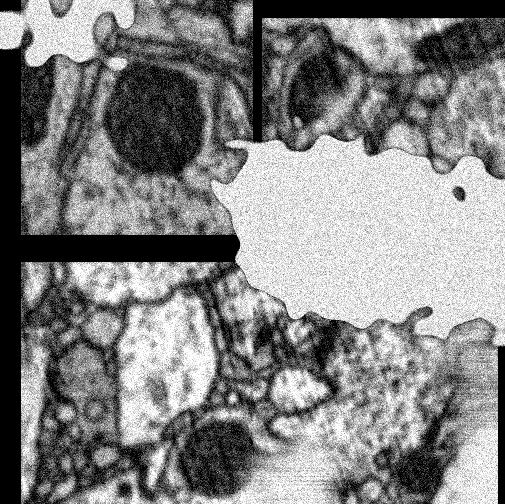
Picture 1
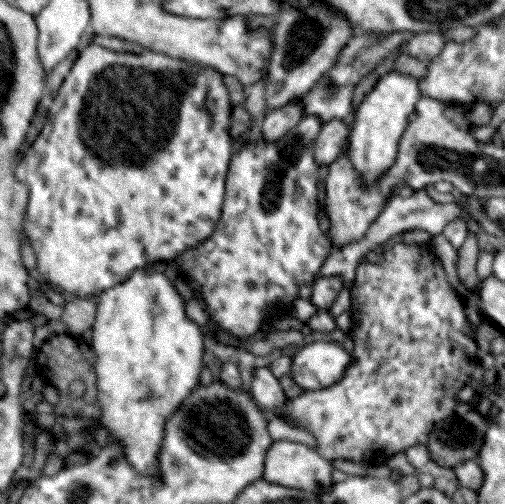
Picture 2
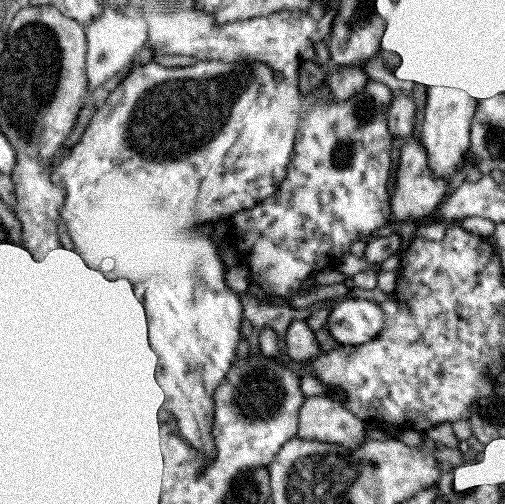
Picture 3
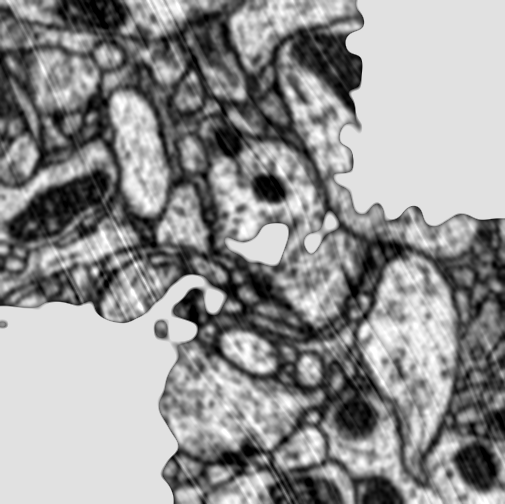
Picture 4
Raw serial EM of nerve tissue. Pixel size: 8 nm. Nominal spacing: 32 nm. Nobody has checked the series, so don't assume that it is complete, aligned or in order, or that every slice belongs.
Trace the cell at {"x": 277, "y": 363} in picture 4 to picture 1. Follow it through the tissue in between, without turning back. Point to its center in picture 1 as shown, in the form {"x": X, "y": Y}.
{"x": 295, "y": 389}

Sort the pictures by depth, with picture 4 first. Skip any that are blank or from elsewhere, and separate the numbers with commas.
4, 3, 2, 1

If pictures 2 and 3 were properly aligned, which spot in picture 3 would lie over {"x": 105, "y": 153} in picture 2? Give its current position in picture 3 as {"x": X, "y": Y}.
{"x": 147, "y": 154}

